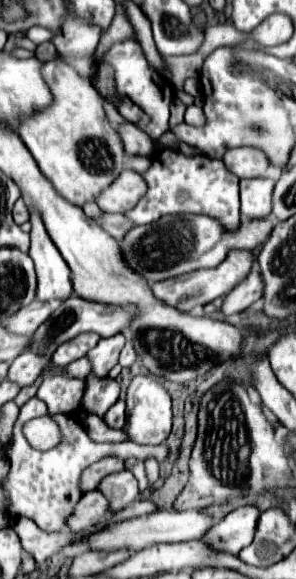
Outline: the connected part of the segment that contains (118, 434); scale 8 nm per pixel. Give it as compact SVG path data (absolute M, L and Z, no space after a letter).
M88 413L86 417L86 431L94 441L128 441L130 439L122 429L110 429L102 417L92 413Z

